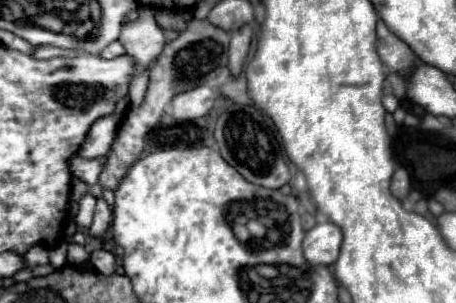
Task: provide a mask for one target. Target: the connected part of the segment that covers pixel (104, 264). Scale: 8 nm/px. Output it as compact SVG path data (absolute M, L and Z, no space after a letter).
M103 248L93 250L93 252L89 254L89 262L91 262L91 266L95 266L95 270L101 272L101 274L111 274L111 272L115 272L115 256L113 256L109 250L103 250Z

